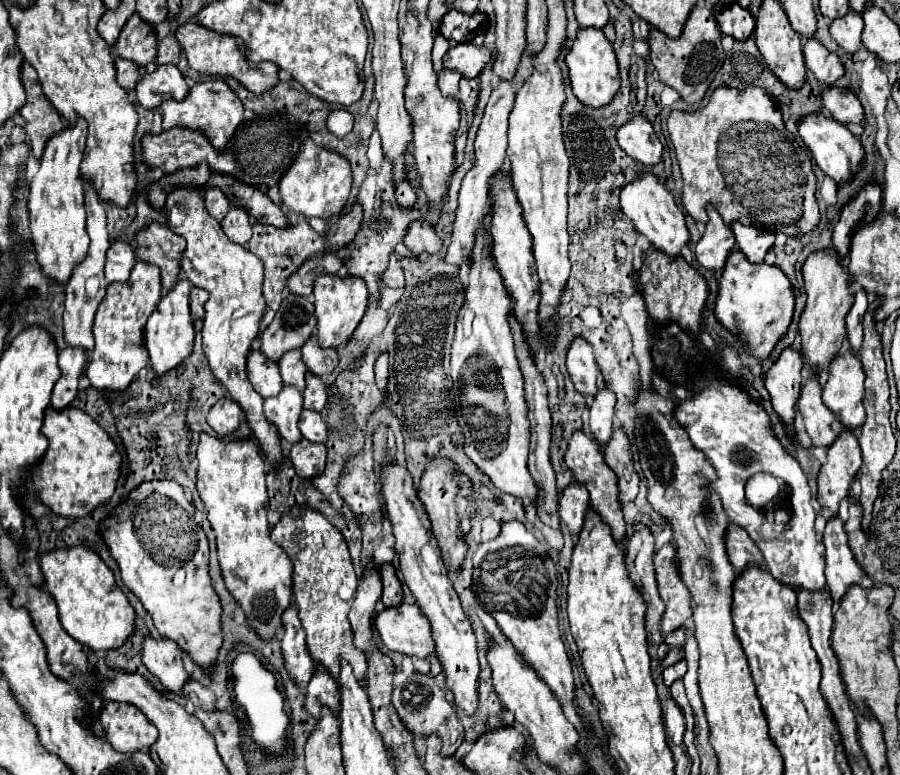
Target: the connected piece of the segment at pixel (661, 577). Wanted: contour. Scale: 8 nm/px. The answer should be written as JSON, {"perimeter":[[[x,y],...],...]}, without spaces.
{"perimeter":[[[663,545],[655,553],[657,585],[659,585],[659,595],[665,603],[665,613],[661,621],[661,629],[665,635],[681,629],[685,621],[691,617],[691,595],[687,593],[687,587],[679,577],[673,557],[675,557],[673,545]]]}

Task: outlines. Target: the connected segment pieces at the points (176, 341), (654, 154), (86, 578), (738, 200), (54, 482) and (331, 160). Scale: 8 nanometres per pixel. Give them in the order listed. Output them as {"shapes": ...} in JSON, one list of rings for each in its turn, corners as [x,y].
{"shapes":[[[[181,279],[175,285],[175,289],[163,295],[155,313],[147,321],[145,345],[147,345],[151,369],[159,375],[171,371],[175,365],[179,365],[185,357],[193,353],[193,341],[195,341],[195,331],[193,331],[193,319],[189,313],[189,283]]],[[[633,117],[625,123],[617,131],[617,139],[623,151],[627,151],[635,161],[643,165],[655,165],[661,161],[663,145],[645,117]]],[[[89,547],[55,549],[41,555],[45,589],[55,597],[63,629],[93,651],[119,649],[135,633],[135,609],[117,587],[113,571]]],[[[719,87],[711,95],[711,101],[707,107],[697,109],[695,113],[673,111],[667,125],[669,125],[669,135],[675,145],[675,153],[679,159],[681,173],[683,173],[683,207],[695,221],[705,223],[707,221],[705,207],[713,205],[719,211],[719,215],[725,219],[725,223],[733,225],[731,229],[737,237],[739,251],[751,263],[763,263],[767,251],[775,243],[773,233],[785,233],[789,237],[799,237],[799,233],[805,235],[807,231],[817,227],[821,215],[819,215],[819,207],[815,201],[817,179],[811,167],[811,159],[805,147],[803,151],[799,151],[793,135],[789,137],[783,125],[781,113],[765,89],[747,87],[743,91],[737,91],[729,87]]],[[[49,407],[45,411],[45,421],[43,421],[41,433],[49,439],[49,449],[43,455],[43,459],[39,461],[39,465],[35,467],[35,473],[31,477],[35,487],[37,487],[37,491],[39,491],[41,501],[55,515],[71,517],[71,519],[87,517],[99,505],[105,505],[111,499],[111,495],[115,493],[117,479],[121,475],[121,455],[119,455],[113,439],[85,411],[75,409],[75,407],[67,407],[63,411],[55,411],[55,409]]],[[[307,139],[295,163],[279,181],[279,193],[281,193],[281,203],[287,209],[305,217],[329,219],[333,215],[339,215],[347,205],[351,185],[353,185],[353,175],[351,175],[349,161],[343,155],[319,147],[311,139]]]]}

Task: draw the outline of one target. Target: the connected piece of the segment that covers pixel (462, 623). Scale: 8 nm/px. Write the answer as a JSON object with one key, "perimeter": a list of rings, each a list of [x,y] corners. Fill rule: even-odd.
{"perimeter":[[[387,457],[381,471],[381,495],[387,517],[393,527],[393,535],[397,539],[399,567],[405,583],[413,591],[421,611],[427,615],[433,627],[433,641],[437,647],[437,657],[443,665],[445,683],[455,695],[455,705],[463,709],[463,713],[473,715],[477,711],[477,685],[479,685],[479,661],[477,661],[477,641],[471,629],[467,615],[461,609],[461,601],[453,589],[453,583],[447,577],[447,569],[441,561],[441,551],[431,533],[431,521],[417,497],[417,489],[413,487],[411,473],[397,465],[393,457]]]}

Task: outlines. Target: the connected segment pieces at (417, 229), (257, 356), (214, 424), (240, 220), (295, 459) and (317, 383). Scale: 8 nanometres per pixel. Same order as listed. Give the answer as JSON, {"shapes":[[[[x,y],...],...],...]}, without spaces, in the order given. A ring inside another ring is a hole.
{"shapes":[[[[415,221],[411,223],[407,237],[405,237],[405,245],[409,251],[421,255],[421,253],[439,253],[443,247],[441,237],[435,233],[433,225],[429,221]]],[[[251,351],[247,359],[247,373],[255,391],[265,399],[273,397],[275,393],[281,393],[283,381],[279,375],[279,367],[277,363],[271,363],[261,351]]],[[[223,397],[207,413],[207,423],[215,433],[219,433],[219,437],[225,437],[225,435],[231,435],[239,427],[241,415],[243,415],[241,407],[235,401]]],[[[239,207],[229,209],[227,217],[221,221],[221,229],[227,235],[227,239],[237,245],[247,245],[247,241],[251,239],[249,215],[247,215],[247,211],[243,211]]],[[[301,439],[299,443],[293,445],[289,459],[293,463],[297,477],[313,479],[313,477],[321,475],[323,469],[325,469],[327,449],[325,449],[323,443],[311,443],[307,439]]],[[[307,373],[307,389],[303,391],[303,399],[305,399],[305,409],[311,409],[311,411],[323,411],[325,409],[327,387],[325,387],[321,377]]]]}

